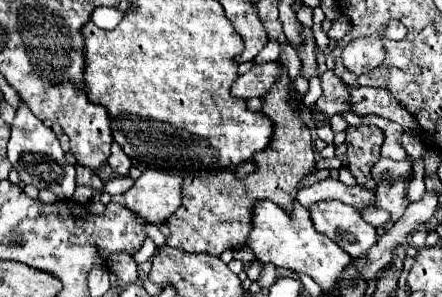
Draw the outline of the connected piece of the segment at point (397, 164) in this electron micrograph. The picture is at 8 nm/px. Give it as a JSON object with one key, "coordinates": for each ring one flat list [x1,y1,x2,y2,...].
{"coordinates":[[379,159,373,167,373,179,377,183,375,195,377,195,377,207,391,213,391,221,401,219,405,213,405,207,409,205,407,199,407,187,409,177,413,173,411,161,391,161,391,159]]}

